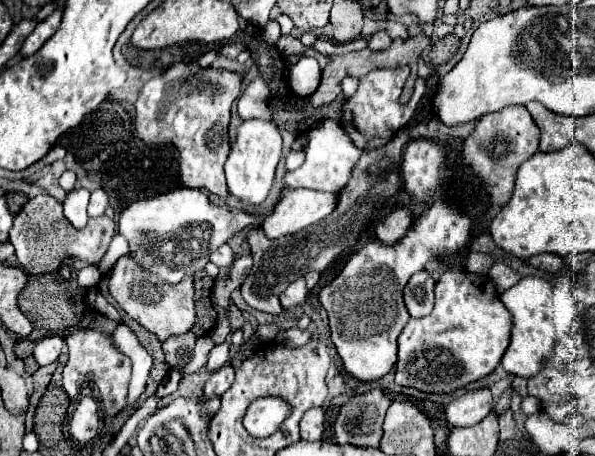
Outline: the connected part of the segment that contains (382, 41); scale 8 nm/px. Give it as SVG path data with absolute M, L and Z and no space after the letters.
M386 31L374 33L374 35L370 37L370 41L368 41L368 47L370 47L372 51L384 51L384 49L388 49L390 45L392 45L392 39L388 37Z

